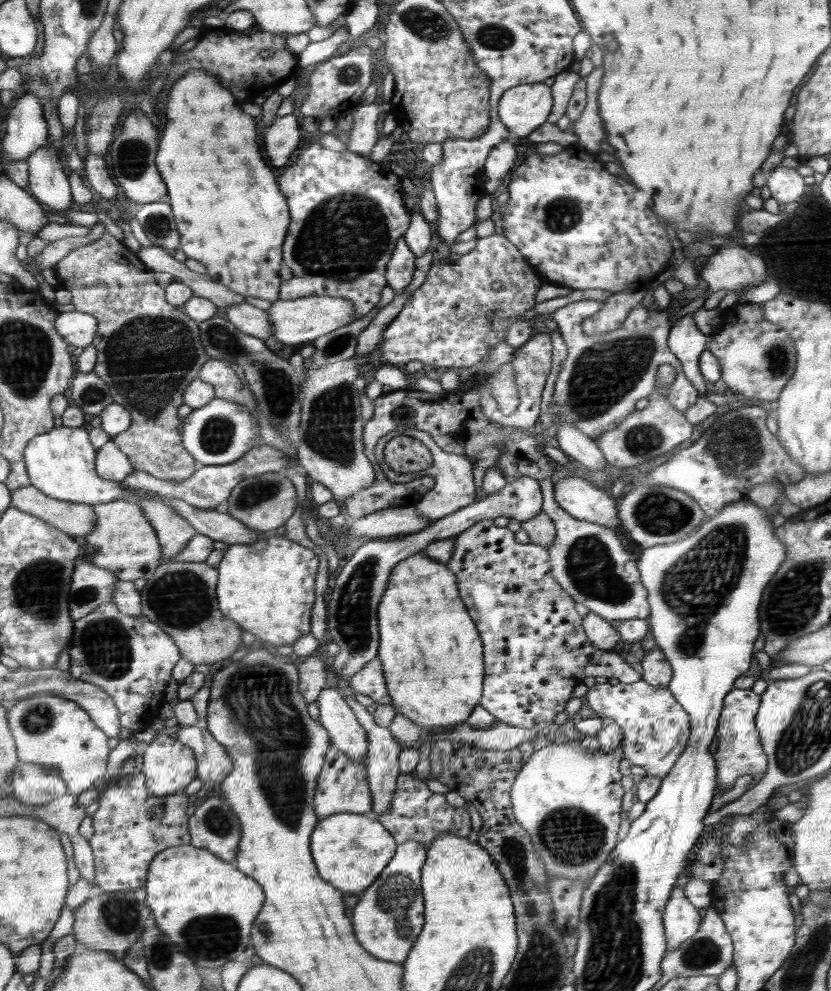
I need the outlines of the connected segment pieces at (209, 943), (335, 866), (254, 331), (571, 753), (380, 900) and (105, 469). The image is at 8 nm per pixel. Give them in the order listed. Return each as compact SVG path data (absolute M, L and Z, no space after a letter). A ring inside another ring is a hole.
M191 844L168 848L152 860L146 882L146 904L156 916L158 928L178 944L180 952L188 952L192 960L214 962L214 968L224 966L232 958L239 958L250 944L250 930L265 903L263 886L251 876L237 869L233 862Z
M339 812L320 819L320 823L315 830L316 836L312 836L312 856L320 876L324 876L324 880L332 880L332 884L336 884L336 888L360 894L362 890L366 890L378 875L386 868L390 859L394 856L397 842L390 830L386 828L385 823L377 817L370 814Z
M244 301L225 309L226 318L246 334L271 342L271 319L267 311Z
M550 742L546 747L535 751L519 772L511 790L513 814L518 824L528 830L548 875L582 881L586 886L610 858L618 844L616 836L624 814L621 802L625 792L620 783L623 775L619 769L623 756L621 745L616 745L611 751L598 749L590 752L578 742Z
M415 840L404 841L400 845L400 856L392 860L392 868L368 888L368 892L360 894L358 906L354 908L356 920L356 936L360 936L360 944L368 948L380 960L402 963L407 960L409 952L422 932L425 922L426 900L422 889L421 870L427 862L427 848Z
M111 440L104 443L95 458L95 468L106 480L124 480L135 470L127 453Z

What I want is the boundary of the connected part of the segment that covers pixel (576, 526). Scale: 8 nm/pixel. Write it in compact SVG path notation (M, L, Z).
M544 478L538 483L542 491L542 511L552 519L556 529L552 545L547 551L550 553L552 576L555 576L560 588L578 604L604 620L647 619L650 615L647 592L640 582L636 555L624 550L613 529L595 522L578 520L564 510L555 500L554 484L550 478Z

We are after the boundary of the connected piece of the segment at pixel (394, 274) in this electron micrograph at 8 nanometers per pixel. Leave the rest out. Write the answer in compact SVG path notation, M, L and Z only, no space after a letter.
M404 236L400 237L397 240L390 262L388 262L388 270L385 274L388 286L393 288L395 292L403 291L412 282L415 260L415 253L408 248Z

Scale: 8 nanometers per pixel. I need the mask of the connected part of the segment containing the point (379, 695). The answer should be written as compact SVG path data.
M374 658L350 678L350 689L370 697L377 704L390 706L393 700L388 696L387 682L384 677L381 660Z

